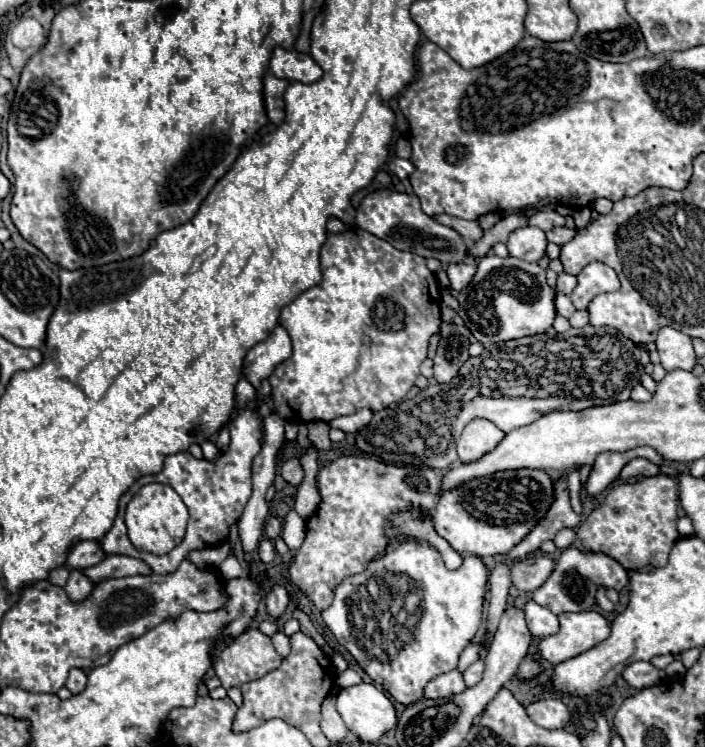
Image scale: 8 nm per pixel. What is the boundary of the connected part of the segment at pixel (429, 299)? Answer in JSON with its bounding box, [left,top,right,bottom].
[269,227,441,423]

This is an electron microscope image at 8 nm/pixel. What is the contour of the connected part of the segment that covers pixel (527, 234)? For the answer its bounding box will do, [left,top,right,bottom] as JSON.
[507,227,547,261]

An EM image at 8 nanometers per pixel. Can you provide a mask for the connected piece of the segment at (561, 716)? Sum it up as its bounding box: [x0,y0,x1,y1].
[525,699,573,730]

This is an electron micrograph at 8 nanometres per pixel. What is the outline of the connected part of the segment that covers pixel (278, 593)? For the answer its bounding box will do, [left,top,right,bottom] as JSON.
[265,585,289,617]

